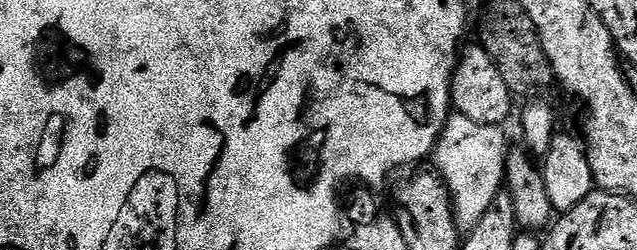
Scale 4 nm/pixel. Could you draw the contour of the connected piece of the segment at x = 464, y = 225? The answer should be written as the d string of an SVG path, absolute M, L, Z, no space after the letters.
M454 113L438 139L432 163L450 190L459 232L469 233L503 190L508 154L506 129L502 125L480 125L469 117Z

